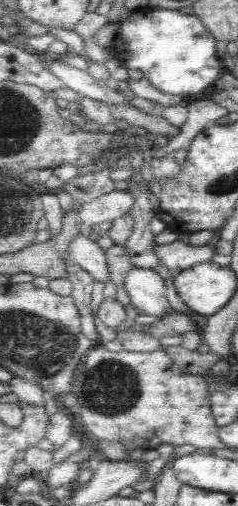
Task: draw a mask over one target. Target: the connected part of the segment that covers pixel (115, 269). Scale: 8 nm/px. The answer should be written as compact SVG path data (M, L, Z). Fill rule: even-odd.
M114 244L109 249L105 250L106 266L109 271L110 280L114 280L116 285L116 299L120 304L123 304L125 308L125 322L132 324L132 322L138 322L138 313L136 309L132 307L132 303L126 293L124 287L125 277L128 272L133 268L130 259L128 259L128 253L126 253L125 245Z

